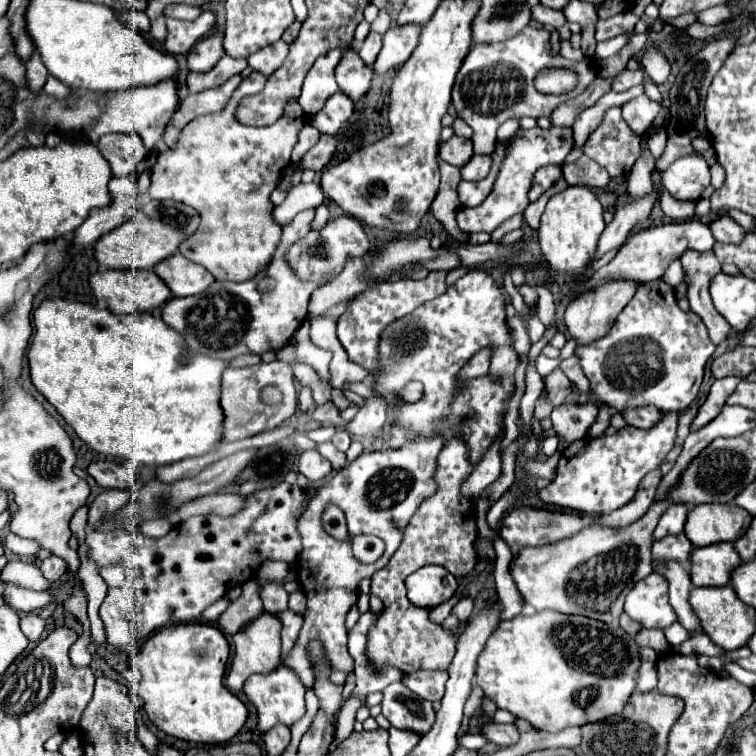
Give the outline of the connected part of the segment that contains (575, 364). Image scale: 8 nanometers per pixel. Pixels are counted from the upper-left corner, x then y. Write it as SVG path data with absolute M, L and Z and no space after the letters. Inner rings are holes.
M573 355L570 358L563 360L561 369L564 371L568 379L577 387L580 394L579 403L586 403L589 401L588 391L590 390L590 382L584 375L579 363L579 359Z

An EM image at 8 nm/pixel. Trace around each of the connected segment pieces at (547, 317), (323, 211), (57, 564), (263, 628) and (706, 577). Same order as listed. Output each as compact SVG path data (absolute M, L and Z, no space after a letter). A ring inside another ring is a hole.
M537 285L534 289L538 292L538 302L540 304L537 310L538 318L546 326L557 326L555 317L555 298L553 294L542 285Z
M318 205L316 207L316 217L312 221L312 229L322 229L328 223L328 215L330 215L328 207L326 205Z
M52 555L52 557L48 557L48 559L44 559L42 561L42 565L40 565L40 571L42 571L42 575L54 585L54 583L58 583L60 581L60 577L66 573L66 561L62 561L60 557L56 557L56 555Z
M262 613L256 621L250 621L240 633L236 633L232 637L234 641L234 657L232 657L232 667L226 675L226 685L230 691L234 693L240 693L246 679L254 673L260 673L260 675L268 675L270 671L274 671L276 667L280 667L282 659L280 659L280 629L282 629L282 623L280 619L270 613Z
M734 543L694 549L690 557L692 583L694 587L724 587L730 583L730 573L740 563L742 561L734 549Z

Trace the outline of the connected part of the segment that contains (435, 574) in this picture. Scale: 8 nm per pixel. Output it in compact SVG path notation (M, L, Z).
M428 565L414 571L406 579L406 589L408 589L408 599L416 607L430 609L448 601L456 593L458 581L444 567Z

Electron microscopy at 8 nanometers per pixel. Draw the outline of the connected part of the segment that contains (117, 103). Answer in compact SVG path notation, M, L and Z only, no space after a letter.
M166 79L152 87L134 87L128 91L106 93L104 99L106 99L106 105L104 105L106 109L98 117L96 125L92 125L92 129L84 135L86 141L98 143L98 139L108 133L138 133L144 139L146 149L152 151L156 143L162 139L174 111L178 109L178 83L174 79Z

